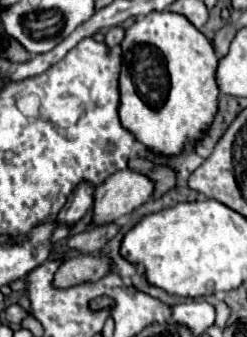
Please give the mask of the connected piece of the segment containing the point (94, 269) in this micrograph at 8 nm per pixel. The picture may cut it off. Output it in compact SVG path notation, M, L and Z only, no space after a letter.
M79 253L71 259L67 259L53 277L53 287L67 289L75 287L77 283L95 283L101 277L105 277L111 271L109 261L103 255L91 257L85 253Z

